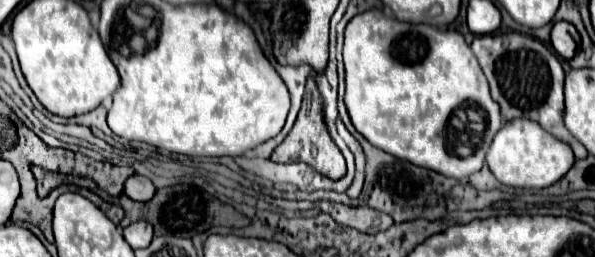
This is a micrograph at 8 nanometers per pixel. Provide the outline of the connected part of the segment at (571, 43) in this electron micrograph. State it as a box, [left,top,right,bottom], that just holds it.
[551,22,577,60]

